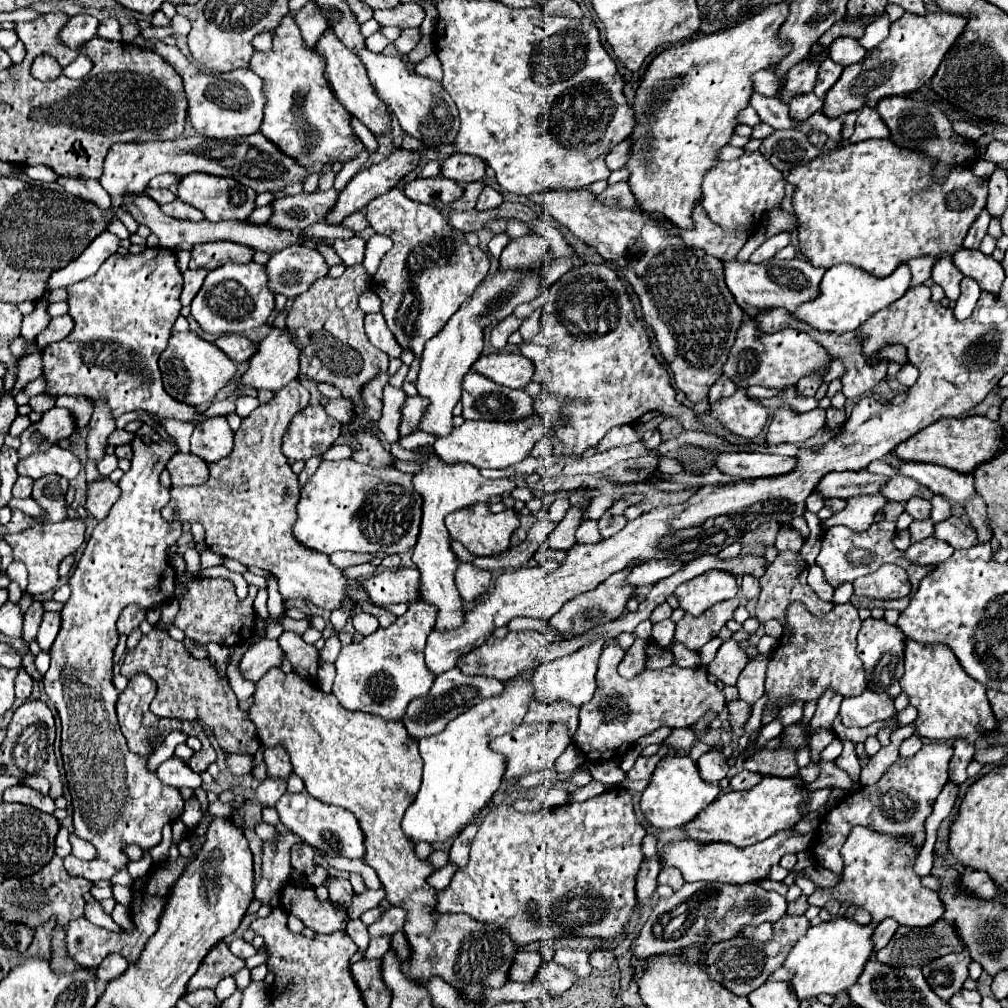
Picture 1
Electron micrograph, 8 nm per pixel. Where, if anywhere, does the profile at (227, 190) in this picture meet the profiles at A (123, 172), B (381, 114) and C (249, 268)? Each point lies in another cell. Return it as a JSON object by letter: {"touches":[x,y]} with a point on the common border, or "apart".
{"A":{"touches":[222,176]},"B":"apart","C":"apart"}

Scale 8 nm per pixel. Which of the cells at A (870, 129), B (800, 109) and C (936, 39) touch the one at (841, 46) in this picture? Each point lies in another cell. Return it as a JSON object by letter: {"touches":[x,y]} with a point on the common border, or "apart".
{"A":"apart","B":"apart","C":{"touches":[856,62]}}

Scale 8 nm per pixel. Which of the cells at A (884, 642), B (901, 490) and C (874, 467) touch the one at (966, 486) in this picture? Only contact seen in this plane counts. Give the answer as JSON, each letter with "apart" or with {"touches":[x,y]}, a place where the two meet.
{"A":"apart","B":{"touches":[917,482]},"C":{"touches":[890,465]}}

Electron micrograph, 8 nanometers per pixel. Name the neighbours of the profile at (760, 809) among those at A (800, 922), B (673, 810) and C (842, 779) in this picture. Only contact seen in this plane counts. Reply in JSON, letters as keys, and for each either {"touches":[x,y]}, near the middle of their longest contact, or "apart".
{"A":"apart","B":{"touches":[702,808]},"C":{"touches":[802,787]}}

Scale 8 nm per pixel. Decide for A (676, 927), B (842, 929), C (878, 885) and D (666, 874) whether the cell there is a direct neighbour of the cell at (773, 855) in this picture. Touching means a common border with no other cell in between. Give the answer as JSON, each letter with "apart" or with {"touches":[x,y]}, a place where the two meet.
{"A":{"touches":[721,882]},"B":"apart","C":"apart","D":{"touches":[679,870]}}

